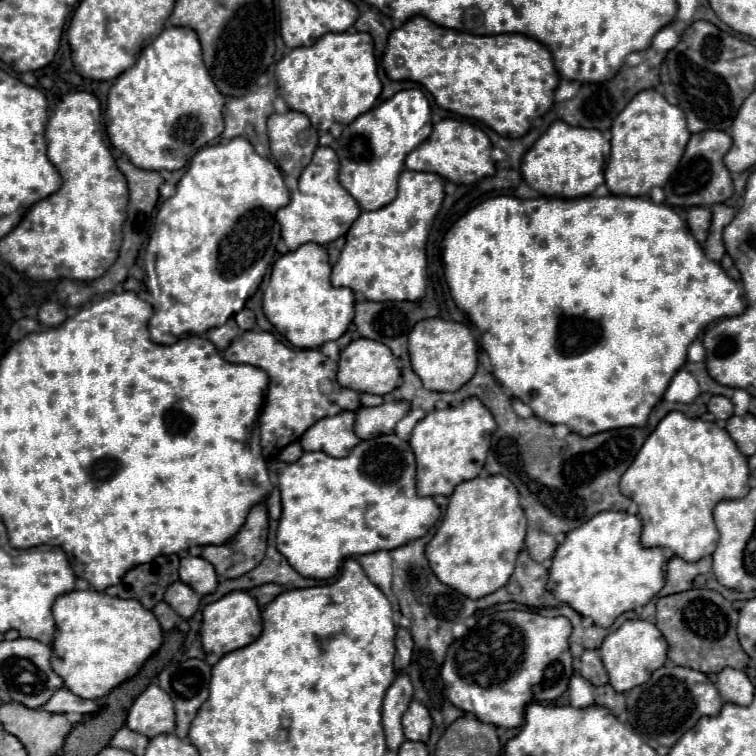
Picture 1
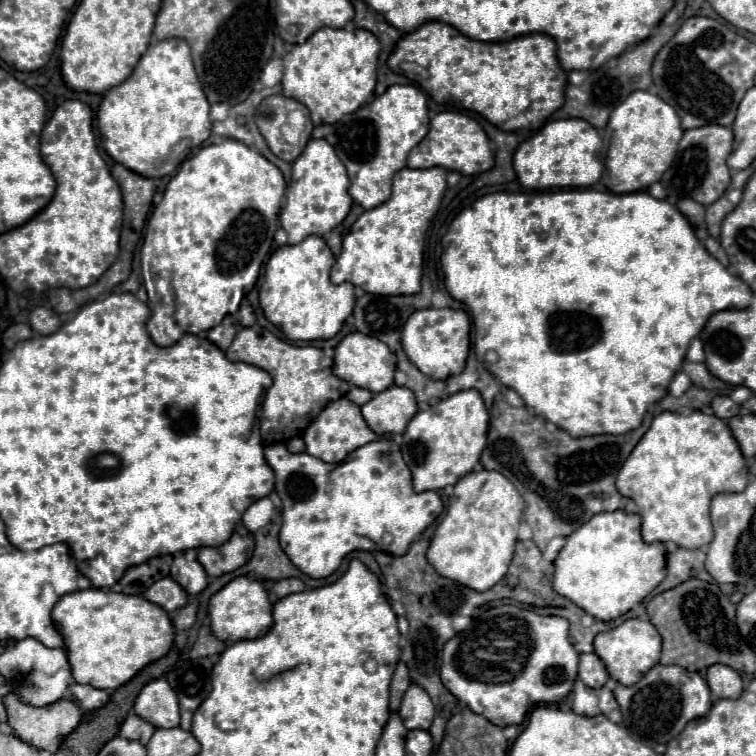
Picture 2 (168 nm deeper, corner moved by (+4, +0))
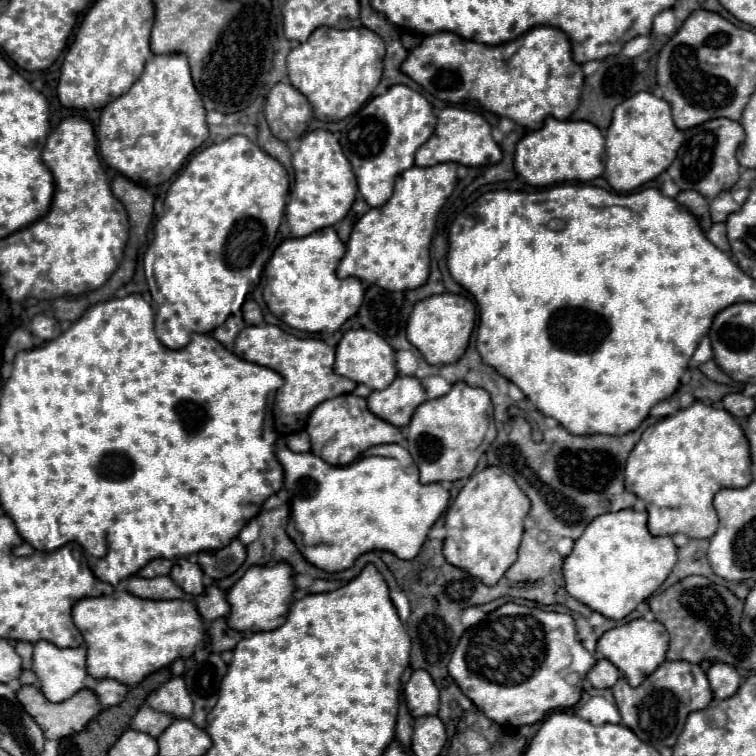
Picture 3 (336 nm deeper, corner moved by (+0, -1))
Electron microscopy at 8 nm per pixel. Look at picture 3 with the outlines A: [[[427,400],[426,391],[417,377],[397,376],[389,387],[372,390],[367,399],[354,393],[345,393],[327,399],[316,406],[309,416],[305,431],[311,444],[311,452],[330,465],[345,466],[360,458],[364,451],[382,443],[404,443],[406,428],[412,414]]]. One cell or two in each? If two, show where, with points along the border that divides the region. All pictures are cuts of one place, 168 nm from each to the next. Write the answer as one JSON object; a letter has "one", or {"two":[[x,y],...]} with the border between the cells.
{"A":{"two":[[367,399],[367,408],[373,414],[405,431]]}}

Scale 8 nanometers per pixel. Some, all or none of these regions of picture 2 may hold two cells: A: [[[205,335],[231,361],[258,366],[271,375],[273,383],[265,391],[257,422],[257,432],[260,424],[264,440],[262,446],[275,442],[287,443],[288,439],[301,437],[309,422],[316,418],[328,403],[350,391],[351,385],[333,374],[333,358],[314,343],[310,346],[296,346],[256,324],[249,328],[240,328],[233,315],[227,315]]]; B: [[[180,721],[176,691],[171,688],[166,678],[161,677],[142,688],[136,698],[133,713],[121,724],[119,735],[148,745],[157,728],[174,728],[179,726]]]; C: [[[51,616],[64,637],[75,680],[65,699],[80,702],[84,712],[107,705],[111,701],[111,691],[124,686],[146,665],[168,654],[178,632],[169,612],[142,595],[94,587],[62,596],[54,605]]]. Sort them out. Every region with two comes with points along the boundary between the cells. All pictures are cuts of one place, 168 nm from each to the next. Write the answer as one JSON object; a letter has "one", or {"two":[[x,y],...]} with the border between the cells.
{"A":{"two":[[240,328],[233,340],[225,352]]},"B":{"two":[[133,713],[149,721],[156,728]]},"C":{"two":[[75,683],[88,683],[110,691]]}}

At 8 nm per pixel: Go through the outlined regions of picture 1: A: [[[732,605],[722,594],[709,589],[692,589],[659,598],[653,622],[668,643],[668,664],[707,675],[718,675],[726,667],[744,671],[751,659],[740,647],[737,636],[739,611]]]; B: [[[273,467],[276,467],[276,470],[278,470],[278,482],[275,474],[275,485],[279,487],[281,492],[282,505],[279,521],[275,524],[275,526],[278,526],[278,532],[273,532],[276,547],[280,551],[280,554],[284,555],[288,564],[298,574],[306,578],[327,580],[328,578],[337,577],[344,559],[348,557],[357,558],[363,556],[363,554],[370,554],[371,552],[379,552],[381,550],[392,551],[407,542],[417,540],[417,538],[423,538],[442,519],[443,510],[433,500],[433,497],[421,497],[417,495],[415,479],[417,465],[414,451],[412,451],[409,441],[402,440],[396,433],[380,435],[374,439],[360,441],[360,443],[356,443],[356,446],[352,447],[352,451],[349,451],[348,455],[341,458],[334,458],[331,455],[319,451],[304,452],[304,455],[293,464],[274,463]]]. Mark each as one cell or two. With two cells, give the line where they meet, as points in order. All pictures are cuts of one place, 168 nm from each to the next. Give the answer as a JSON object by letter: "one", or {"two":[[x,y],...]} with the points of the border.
{"A":"one","B":"one"}

